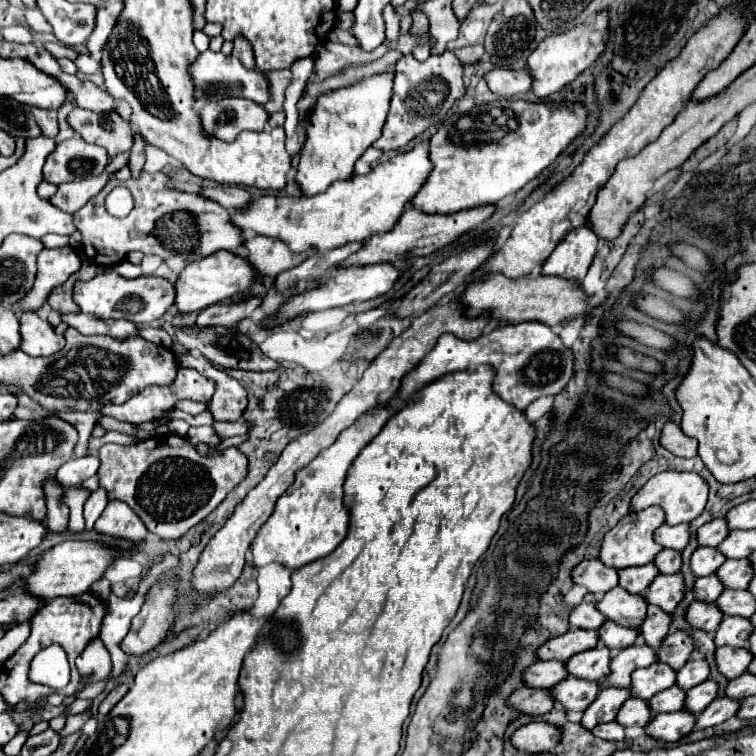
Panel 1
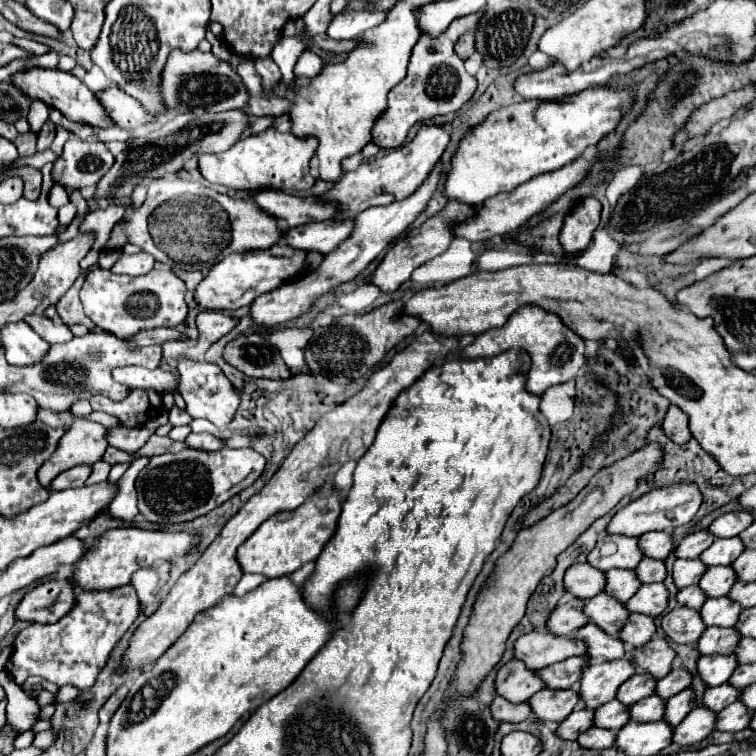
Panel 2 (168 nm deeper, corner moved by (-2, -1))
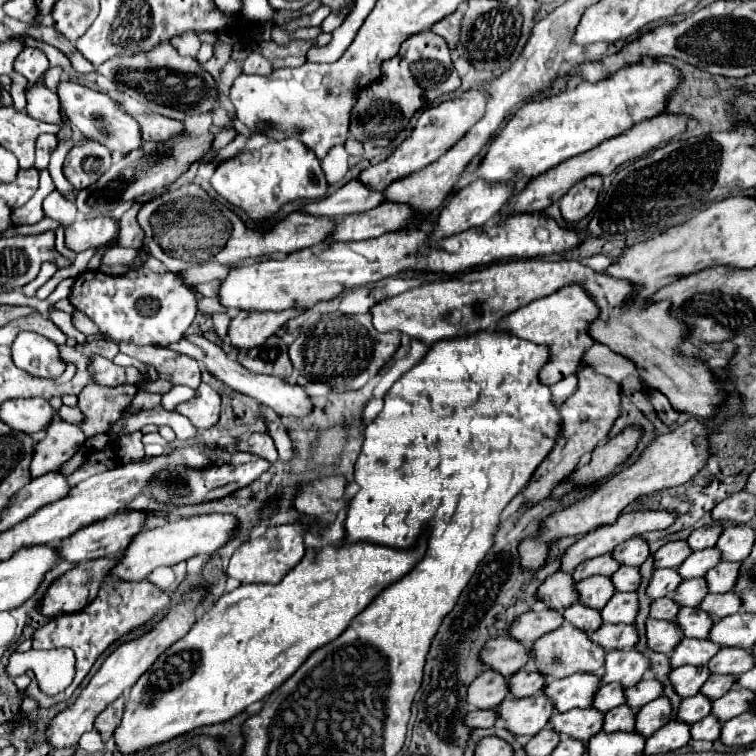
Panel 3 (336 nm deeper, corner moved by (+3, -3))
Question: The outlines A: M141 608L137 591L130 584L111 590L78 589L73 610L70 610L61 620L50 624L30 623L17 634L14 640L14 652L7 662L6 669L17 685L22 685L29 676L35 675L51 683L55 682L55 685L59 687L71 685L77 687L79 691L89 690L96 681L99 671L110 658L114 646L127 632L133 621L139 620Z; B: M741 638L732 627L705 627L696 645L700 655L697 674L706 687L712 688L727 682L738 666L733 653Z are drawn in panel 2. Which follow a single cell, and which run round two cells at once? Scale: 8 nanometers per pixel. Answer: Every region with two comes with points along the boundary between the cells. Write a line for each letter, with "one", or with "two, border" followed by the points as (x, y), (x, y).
A: one
B: two, border (732, 654), (707, 654), (700, 656)

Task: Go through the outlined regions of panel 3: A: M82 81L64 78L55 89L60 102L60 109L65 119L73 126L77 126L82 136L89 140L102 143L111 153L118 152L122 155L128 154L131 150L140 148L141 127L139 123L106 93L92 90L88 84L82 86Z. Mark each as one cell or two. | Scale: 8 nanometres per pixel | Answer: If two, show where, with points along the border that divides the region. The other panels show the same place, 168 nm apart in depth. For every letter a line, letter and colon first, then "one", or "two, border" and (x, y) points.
A: one

